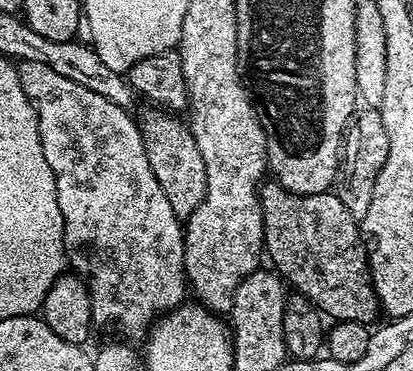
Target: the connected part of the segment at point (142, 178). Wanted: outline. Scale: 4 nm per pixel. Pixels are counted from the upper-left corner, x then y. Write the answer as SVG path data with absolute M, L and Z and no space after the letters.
M17 62L17 75L19 84L23 84L23 90L27 92L27 100L37 113L39 124L39 136L43 144L43 156L47 156L47 164L51 164L51 172L55 176L55 188L59 200L59 212L63 212L63 232L65 233L65 256L72 273L85 283L89 290L90 304L93 309L93 321L99 327L114 326L121 334L126 334L126 339L133 340L136 334L144 335L162 316L182 305L187 295L187 279L185 277L185 235L183 222L177 218L171 210L170 201L163 194L163 189L151 170L150 161L147 160L147 152L144 151L143 136L138 119L130 111L119 108L119 104L111 104L99 92L91 92L91 88L83 88L83 84L75 84L75 80L67 80L67 76L59 76L47 64L35 64L34 62Z

